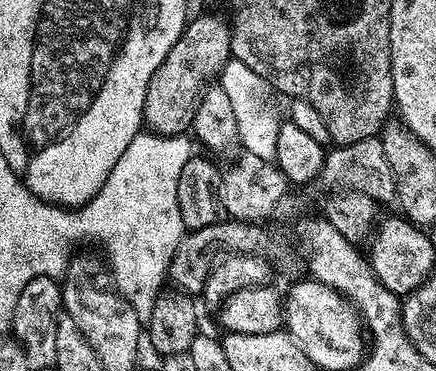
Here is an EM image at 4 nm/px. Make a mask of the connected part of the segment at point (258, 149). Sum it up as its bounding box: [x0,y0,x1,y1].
[219,58,283,161]

